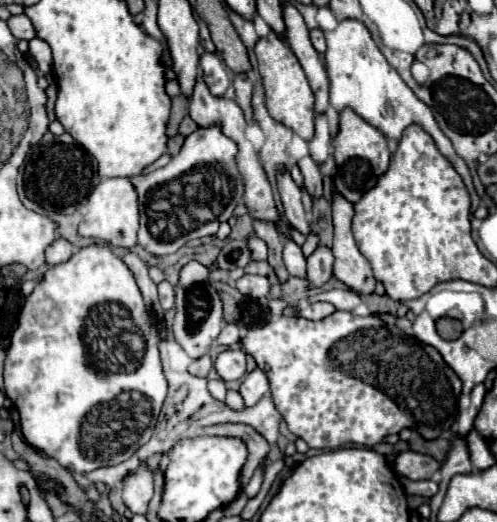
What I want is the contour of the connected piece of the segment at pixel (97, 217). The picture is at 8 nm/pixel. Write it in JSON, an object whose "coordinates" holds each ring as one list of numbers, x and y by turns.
{"coordinates":[[105,178,101,180,89,196,87,212,79,224,79,234,85,238,99,238,111,246,133,248,137,244,137,228,139,228,139,208,137,208,137,192,133,192,133,184,127,178]]}

